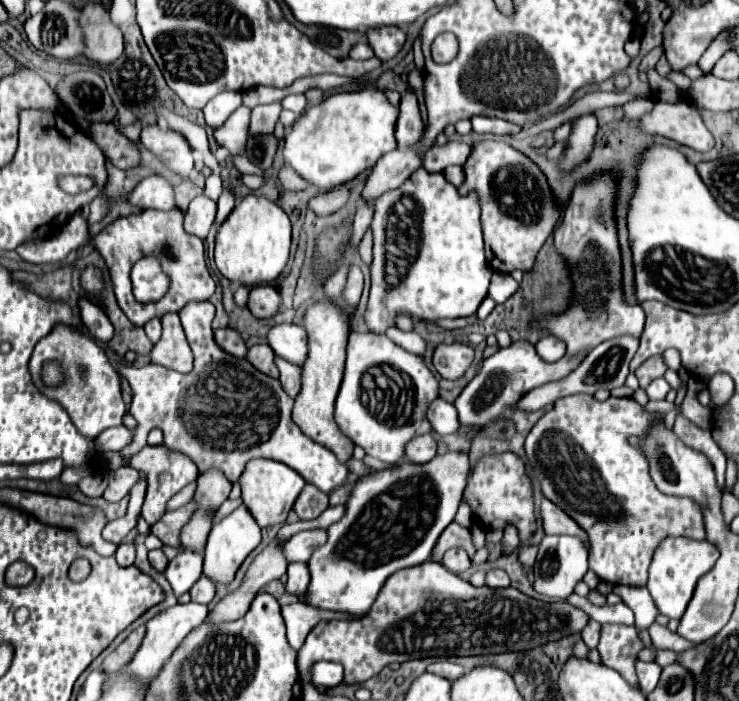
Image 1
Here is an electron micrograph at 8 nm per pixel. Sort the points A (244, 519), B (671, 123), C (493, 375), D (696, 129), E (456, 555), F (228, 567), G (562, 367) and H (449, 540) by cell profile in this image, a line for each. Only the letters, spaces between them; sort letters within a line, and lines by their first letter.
A F
B D
C G
E
H

